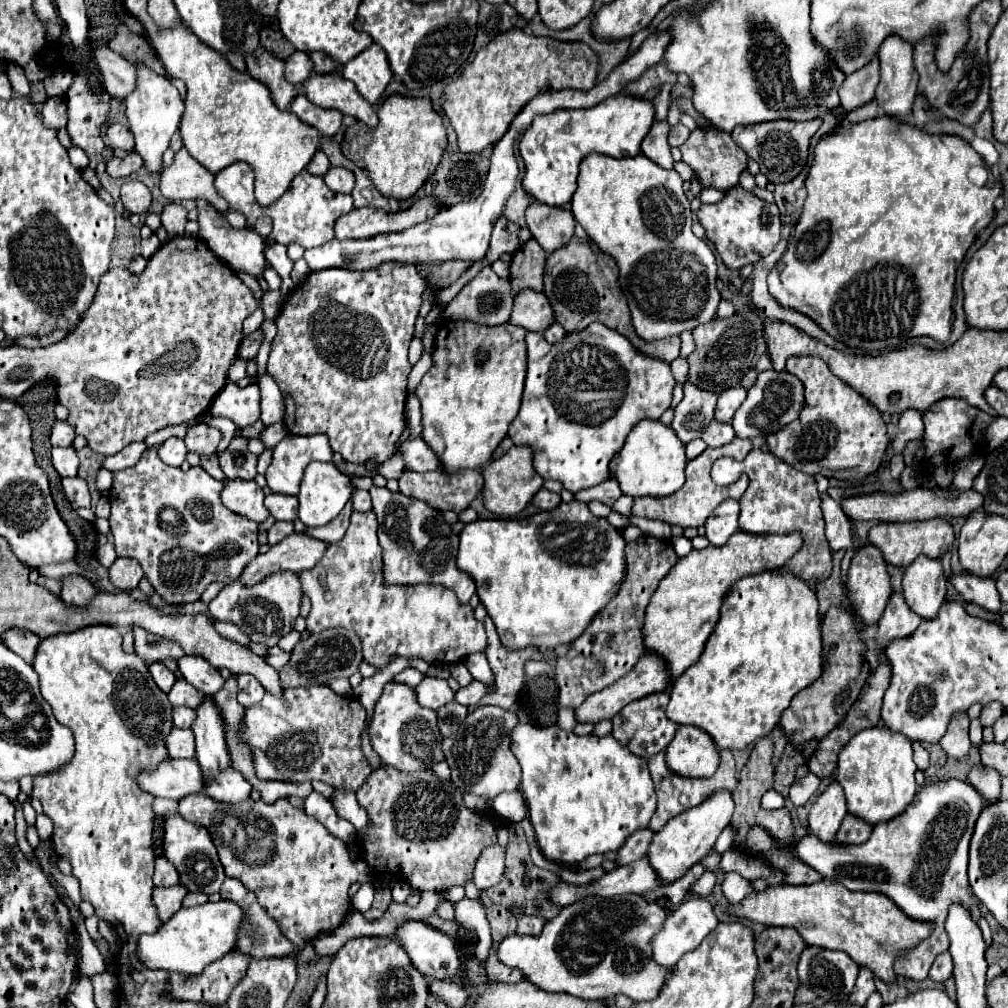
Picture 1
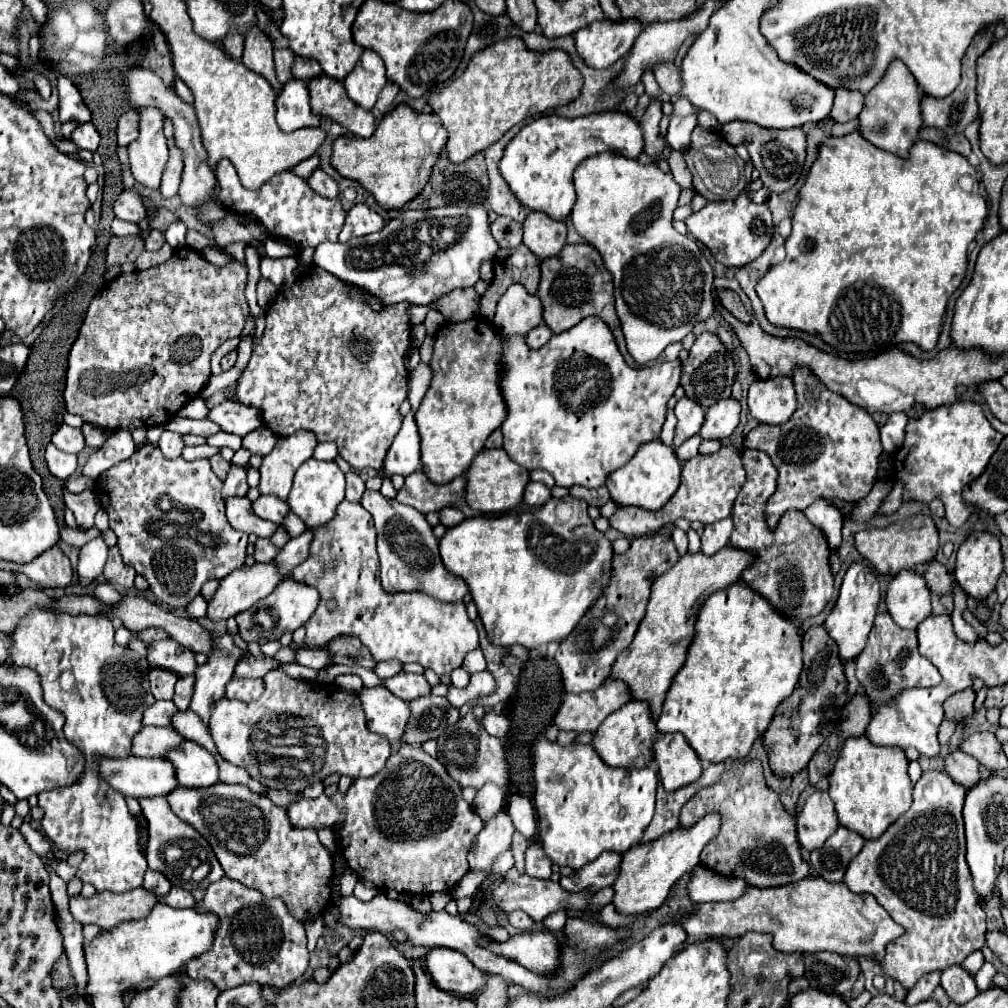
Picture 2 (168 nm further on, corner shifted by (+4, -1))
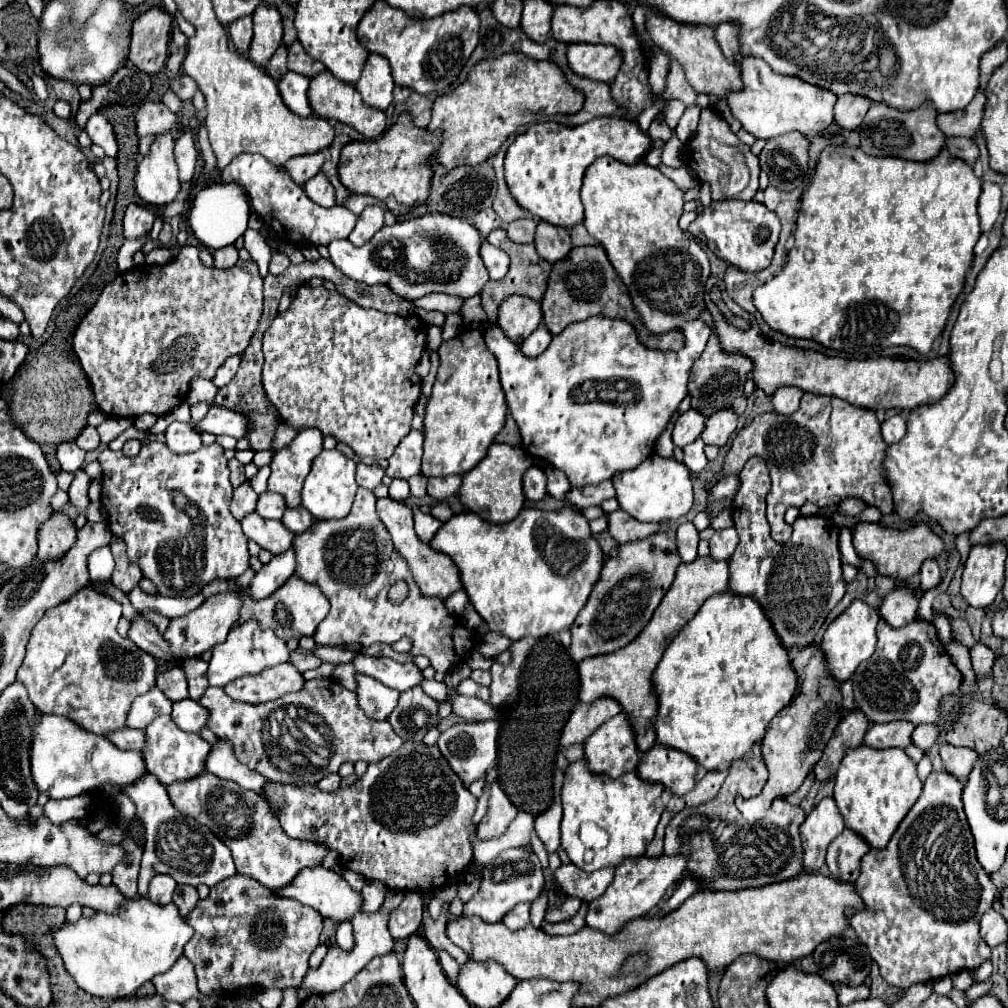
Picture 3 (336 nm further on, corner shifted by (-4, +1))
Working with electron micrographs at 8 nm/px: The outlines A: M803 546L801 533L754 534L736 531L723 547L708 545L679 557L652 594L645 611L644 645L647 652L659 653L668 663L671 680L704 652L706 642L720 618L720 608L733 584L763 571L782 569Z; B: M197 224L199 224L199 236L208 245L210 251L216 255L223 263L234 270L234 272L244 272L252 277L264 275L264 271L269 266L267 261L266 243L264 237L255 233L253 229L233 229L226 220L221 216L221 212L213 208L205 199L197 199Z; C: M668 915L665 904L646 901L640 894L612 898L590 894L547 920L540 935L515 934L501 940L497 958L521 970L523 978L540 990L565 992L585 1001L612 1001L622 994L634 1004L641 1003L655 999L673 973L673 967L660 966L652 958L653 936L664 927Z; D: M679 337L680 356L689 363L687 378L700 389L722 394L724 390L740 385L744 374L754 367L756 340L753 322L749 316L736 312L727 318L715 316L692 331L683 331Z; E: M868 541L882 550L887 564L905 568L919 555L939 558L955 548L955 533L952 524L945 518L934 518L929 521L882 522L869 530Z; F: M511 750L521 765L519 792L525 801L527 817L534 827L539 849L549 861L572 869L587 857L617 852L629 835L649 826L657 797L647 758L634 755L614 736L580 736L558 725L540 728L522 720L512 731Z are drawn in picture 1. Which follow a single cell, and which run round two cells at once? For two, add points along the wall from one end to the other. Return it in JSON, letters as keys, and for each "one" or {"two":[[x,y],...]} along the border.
{"A":"one","B":"one","C":"one","D":{"two":[[691,331],[694,348],[687,358]]},"E":"one","F":"one"}

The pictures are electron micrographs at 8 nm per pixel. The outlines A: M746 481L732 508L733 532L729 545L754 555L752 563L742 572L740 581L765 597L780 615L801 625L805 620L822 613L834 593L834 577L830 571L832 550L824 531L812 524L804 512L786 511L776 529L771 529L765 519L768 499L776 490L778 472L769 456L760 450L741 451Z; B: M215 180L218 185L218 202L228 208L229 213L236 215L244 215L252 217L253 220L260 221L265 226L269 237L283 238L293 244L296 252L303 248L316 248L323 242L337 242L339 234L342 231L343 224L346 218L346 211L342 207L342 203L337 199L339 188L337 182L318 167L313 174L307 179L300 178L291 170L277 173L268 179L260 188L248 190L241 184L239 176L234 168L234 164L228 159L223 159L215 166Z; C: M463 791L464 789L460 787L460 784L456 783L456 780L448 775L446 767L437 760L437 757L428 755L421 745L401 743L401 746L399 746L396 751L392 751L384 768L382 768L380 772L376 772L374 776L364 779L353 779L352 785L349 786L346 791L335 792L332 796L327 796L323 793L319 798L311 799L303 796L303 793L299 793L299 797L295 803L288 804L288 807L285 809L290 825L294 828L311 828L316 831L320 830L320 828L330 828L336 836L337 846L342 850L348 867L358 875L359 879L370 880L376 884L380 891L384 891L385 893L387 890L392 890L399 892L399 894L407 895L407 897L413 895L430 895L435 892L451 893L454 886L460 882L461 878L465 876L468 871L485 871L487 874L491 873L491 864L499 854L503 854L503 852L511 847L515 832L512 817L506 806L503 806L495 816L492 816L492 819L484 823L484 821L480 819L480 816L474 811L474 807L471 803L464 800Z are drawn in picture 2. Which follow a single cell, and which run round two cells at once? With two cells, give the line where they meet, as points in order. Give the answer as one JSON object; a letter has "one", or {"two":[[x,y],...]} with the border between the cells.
{"A":"one","B":{"two":[[307,179],[307,184],[320,195],[326,198],[336,198]]},"C":{"two":[[484,823],[467,851],[466,858],[469,870]]}}

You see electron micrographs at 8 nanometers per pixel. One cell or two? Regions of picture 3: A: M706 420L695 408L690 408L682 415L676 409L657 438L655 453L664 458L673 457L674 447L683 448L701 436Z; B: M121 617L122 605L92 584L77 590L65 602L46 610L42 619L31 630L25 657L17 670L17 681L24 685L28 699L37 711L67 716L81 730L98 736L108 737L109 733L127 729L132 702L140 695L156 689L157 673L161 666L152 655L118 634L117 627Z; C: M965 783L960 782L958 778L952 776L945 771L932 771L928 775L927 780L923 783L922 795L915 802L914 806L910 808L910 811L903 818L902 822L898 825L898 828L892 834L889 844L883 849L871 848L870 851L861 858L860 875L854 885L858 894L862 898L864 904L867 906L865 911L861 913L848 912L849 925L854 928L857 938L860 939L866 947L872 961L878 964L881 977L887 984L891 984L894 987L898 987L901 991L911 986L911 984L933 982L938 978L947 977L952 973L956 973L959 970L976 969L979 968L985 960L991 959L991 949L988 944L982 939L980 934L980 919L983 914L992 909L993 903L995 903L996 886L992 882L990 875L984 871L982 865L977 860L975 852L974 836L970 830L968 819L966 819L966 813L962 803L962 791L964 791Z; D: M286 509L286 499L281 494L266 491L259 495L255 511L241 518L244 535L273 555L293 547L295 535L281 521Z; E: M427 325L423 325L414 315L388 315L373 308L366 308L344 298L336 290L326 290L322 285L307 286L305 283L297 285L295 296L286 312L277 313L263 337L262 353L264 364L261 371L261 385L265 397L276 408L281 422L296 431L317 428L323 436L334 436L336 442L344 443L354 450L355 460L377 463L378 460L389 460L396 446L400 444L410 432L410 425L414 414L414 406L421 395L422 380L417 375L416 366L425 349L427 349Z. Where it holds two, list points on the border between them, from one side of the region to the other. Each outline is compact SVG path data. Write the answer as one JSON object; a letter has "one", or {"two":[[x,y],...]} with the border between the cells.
{"A":{"two":[[680,415],[671,431],[671,440],[675,446]]},"B":"one","C":"one","D":{"two":[[255,510],[262,517],[280,520]]},"E":"one"}

